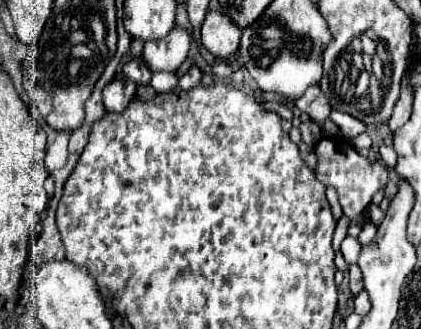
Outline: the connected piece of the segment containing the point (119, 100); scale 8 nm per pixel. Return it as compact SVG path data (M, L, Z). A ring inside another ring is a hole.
M114 79L110 85L106 85L106 89L102 93L102 101L104 101L104 109L108 113L122 113L128 107L128 103L134 99L134 91L136 91L134 83L128 83L130 85L130 99L126 95L124 85L126 83L122 79Z

